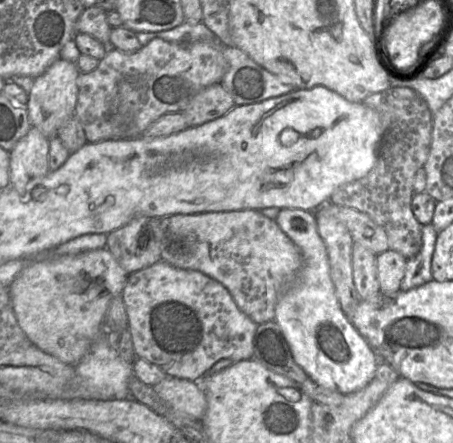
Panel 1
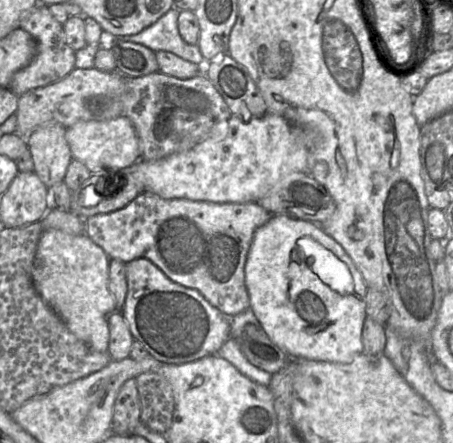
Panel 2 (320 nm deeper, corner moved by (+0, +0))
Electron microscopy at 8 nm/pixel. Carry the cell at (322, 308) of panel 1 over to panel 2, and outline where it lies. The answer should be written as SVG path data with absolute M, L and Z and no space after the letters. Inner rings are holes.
M289 214L271 215L270 219L254 233L245 264L245 283L250 299L249 309L253 311L270 340L291 358L348 363L356 355L363 353L362 329L366 318L367 284L345 249L320 225Z

